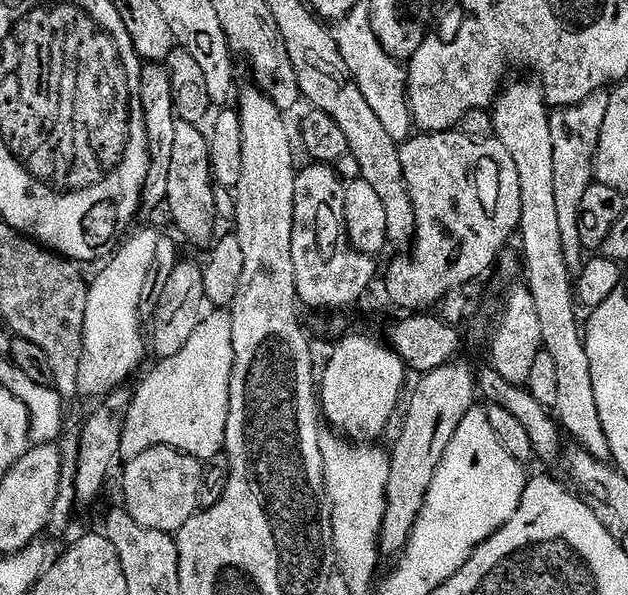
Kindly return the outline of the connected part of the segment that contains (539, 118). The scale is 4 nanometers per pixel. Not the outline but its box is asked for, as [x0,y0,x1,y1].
[490,80,611,462]

